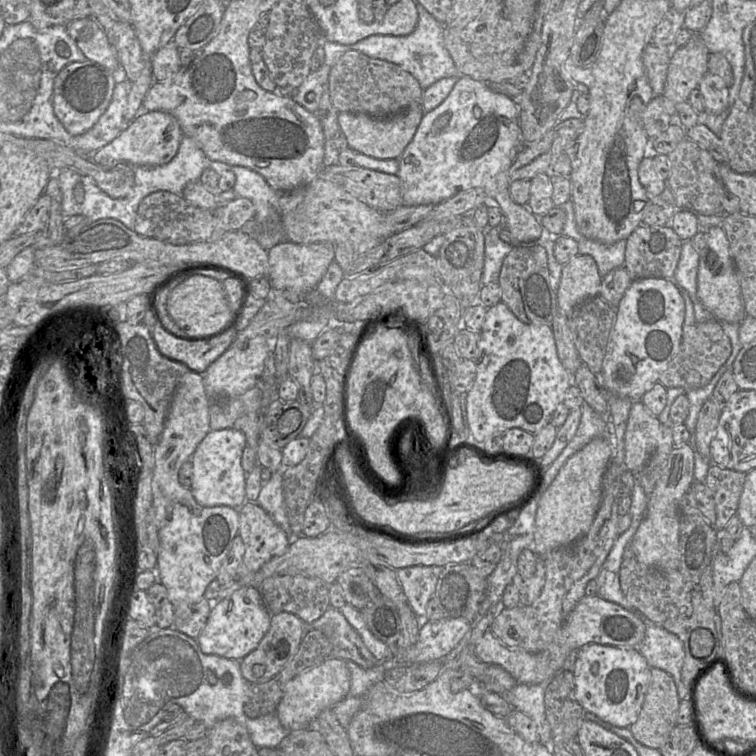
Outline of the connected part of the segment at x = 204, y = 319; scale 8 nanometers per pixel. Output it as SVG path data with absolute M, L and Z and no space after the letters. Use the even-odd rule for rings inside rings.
M203 275L191 276L175 287L168 298L168 311L184 334L192 337L218 332L226 325L231 315L220 283L212 277Z

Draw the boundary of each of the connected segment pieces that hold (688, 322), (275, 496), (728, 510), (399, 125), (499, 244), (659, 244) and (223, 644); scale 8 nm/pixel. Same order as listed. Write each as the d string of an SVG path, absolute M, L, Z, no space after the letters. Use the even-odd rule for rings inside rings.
M683 299L685 301L685 318L680 350L661 374L658 382L666 388L682 387L685 390L691 390L702 388L710 382L730 357L732 345L722 328L721 322L717 319L691 326L693 322L691 302L689 299Z
M284 467L273 472L268 482L264 482L256 503L260 505L277 523L277 525L289 536L290 544L299 537L293 535L290 521L285 508L282 490L282 475Z
M711 464L705 485L712 492L715 503L716 531L722 530L736 515L747 473L737 472Z
M411 105L406 110L388 117L374 118L366 114L340 112L338 123L343 131L349 148L377 159L399 159L412 141L423 118L422 105Z
M501 227L483 228L484 234L484 267L481 276L482 285L496 283L499 278L501 266L505 256L512 249L512 245L499 238Z
M641 224L625 242L624 268L632 281L649 277L673 279L684 241L671 227Z
M244 586L229 597L211 601L207 622L196 641L204 654L242 660L260 643L270 628L271 613L266 608L258 586Z

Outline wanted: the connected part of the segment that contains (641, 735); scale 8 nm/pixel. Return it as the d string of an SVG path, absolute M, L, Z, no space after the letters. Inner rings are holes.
M651 668L650 683L638 718L629 726L634 738L644 746L660 749L668 733L676 726L680 701L673 678L664 670Z

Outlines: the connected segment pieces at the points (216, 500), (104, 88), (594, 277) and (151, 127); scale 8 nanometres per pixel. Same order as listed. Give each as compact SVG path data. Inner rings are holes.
M234 428L211 430L191 456L193 478L190 490L204 507L229 506L239 509L246 502L246 473L241 464L246 446L244 433Z
M89 60L66 65L55 77L52 106L57 119L71 135L88 131L106 111L116 85L113 74L105 67Z
M576 255L562 266L557 289L560 311L568 317L572 311L588 298L598 296L602 276L595 260L589 255Z
M148 111L136 116L113 141L94 152L91 160L96 164L113 160L133 166L162 166L176 156L182 137L181 127L174 116L163 111Z

